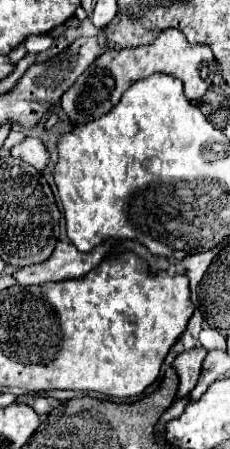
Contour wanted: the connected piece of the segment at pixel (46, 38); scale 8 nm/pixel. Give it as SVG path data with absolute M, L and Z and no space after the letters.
M49 34L31 35L25 40L27 52L33 52L33 54L47 50L51 44L53 44L53 38Z

